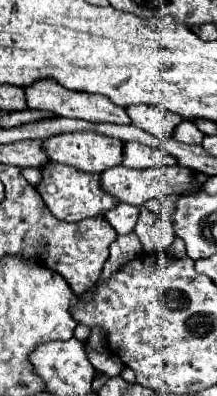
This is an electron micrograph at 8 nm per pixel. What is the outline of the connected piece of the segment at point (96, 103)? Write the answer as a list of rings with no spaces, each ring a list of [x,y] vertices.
[[[38,81],[38,85],[30,85],[26,91],[30,109],[46,109],[58,117],[84,119],[90,123],[116,123],[126,125],[130,117],[126,109],[114,107],[106,97],[90,97],[90,93],[74,93],[70,89],[62,89],[54,85],[54,81]]]

